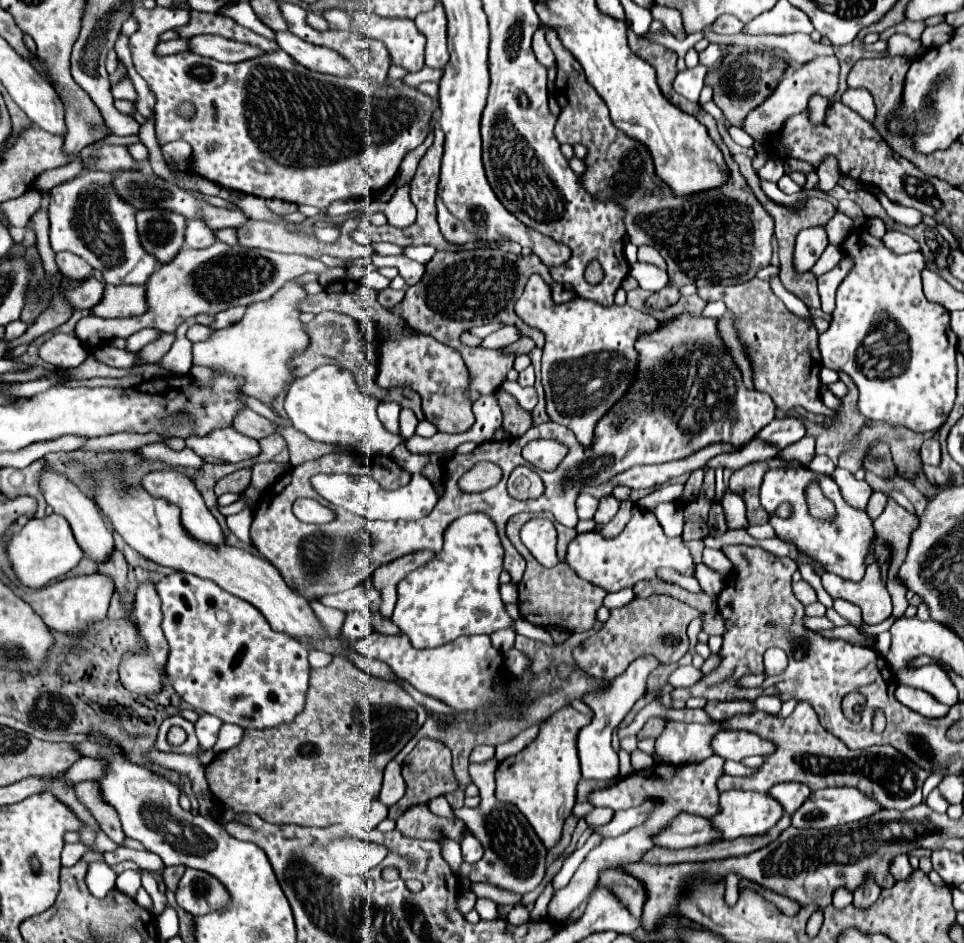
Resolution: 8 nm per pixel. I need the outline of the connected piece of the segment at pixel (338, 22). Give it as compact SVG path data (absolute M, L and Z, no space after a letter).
M328 10L322 14L332 30L348 30L350 28L350 16L344 10Z

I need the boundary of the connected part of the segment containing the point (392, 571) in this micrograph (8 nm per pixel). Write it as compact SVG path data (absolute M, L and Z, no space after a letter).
M412 552L408 556L402 556L390 564L384 564L380 566L372 580L374 580L374 586L382 592L382 616L384 618L390 618L392 616L392 610L394 610L394 604L396 604L396 586L398 582L412 570L424 566L426 562L430 562L436 554L434 552Z

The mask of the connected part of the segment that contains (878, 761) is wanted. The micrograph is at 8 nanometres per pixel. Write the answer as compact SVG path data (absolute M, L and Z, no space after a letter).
M798 702L796 710L786 720L780 720L766 712L754 712L754 714L736 714L734 718L726 720L724 724L728 730L756 732L756 734L772 740L778 746L778 750L774 754L766 756L766 764L762 768L758 768L758 774L752 778L738 778L738 776L724 774L718 780L720 792L726 792L726 790L768 792L774 784L780 784L780 782L802 782L802 784L808 784L812 790L820 790L820 788L828 788L828 786L854 786L854 788L866 792L868 796L876 798L884 808L894 808L894 810L908 810L908 808L914 808L916 804L922 804L922 784L930 776L930 772L916 768L916 764L912 764L912 760L908 760L902 752L898 752L892 746L870 746L866 750L850 750L842 740L838 740L836 736L832 736L828 730L822 728L814 708L808 702Z

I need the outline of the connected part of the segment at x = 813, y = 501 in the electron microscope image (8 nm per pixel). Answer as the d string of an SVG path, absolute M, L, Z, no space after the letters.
M816 484L808 486L808 492L806 492L806 498L808 498L808 506L810 506L810 514L814 518L832 518L834 516L834 504L822 496L820 488Z

